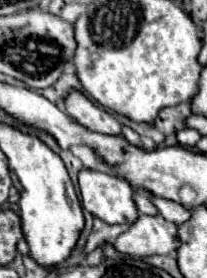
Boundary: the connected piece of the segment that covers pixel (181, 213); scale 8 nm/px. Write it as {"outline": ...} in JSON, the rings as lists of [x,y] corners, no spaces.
{"outline":[[[150,194],[150,200],[158,208],[158,214],[164,216],[168,222],[180,224],[180,220],[188,220],[188,210],[182,204],[166,200],[166,198],[160,198],[160,196],[154,196],[154,194]]]}

